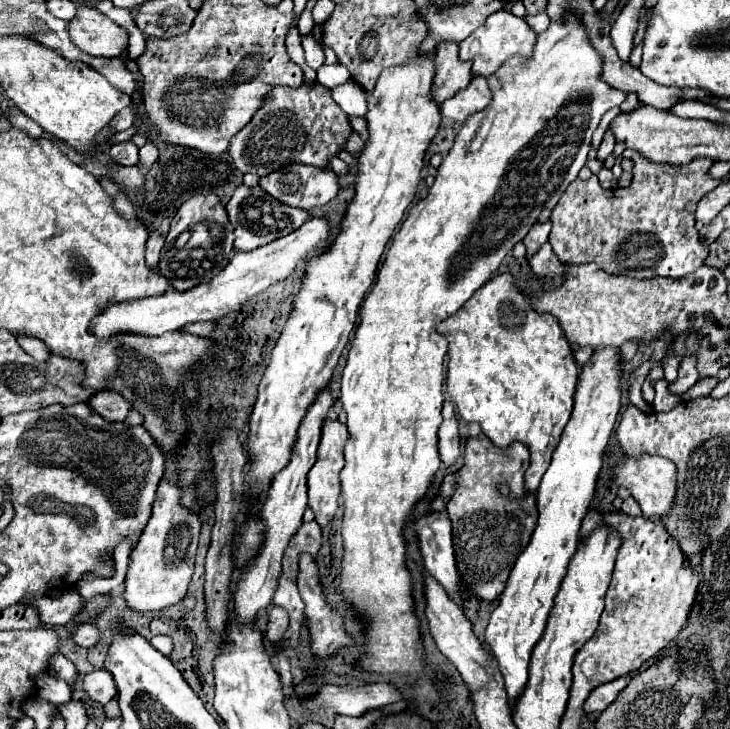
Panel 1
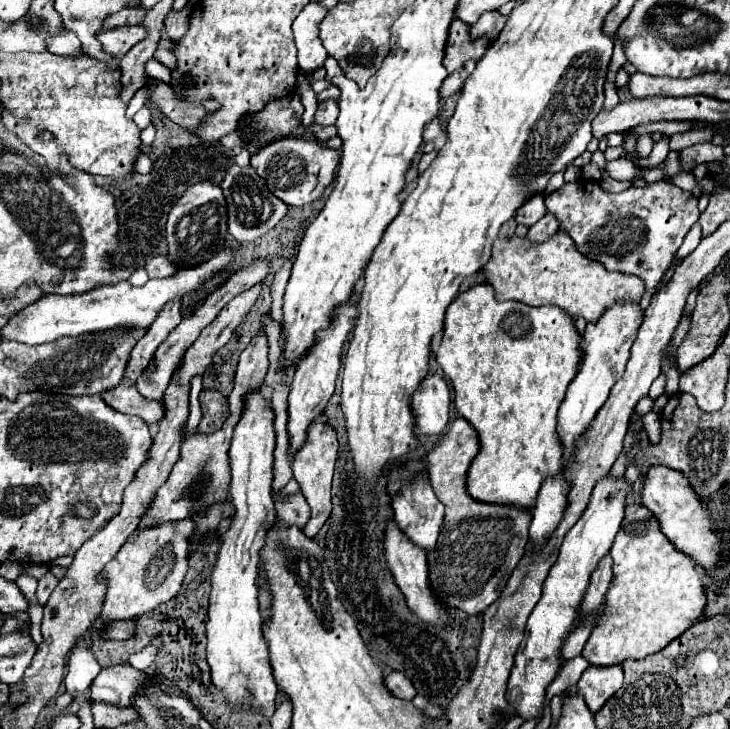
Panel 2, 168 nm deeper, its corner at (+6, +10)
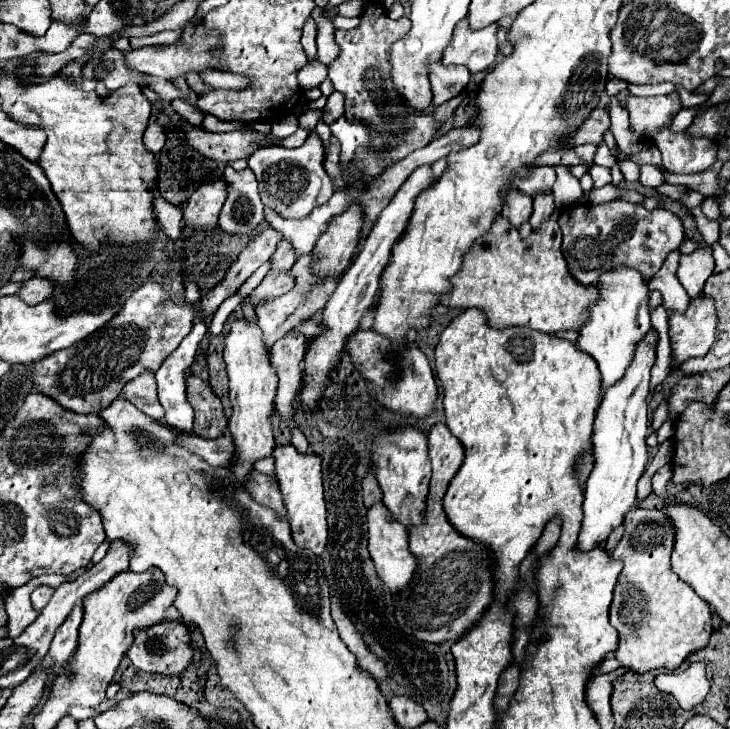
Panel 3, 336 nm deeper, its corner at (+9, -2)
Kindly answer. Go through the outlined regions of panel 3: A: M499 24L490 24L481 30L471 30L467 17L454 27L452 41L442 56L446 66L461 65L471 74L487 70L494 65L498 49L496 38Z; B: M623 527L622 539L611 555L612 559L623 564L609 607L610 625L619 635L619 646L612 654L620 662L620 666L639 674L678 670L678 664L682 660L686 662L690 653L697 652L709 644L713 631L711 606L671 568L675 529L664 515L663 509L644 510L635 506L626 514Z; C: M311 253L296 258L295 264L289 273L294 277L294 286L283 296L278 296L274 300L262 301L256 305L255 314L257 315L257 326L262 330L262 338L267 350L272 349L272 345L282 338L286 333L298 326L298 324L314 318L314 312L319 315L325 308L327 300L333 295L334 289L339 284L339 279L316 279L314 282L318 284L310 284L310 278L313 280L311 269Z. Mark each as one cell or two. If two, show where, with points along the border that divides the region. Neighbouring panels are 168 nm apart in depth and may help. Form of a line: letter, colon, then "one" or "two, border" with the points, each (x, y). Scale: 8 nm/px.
A: one
B: one
C: one

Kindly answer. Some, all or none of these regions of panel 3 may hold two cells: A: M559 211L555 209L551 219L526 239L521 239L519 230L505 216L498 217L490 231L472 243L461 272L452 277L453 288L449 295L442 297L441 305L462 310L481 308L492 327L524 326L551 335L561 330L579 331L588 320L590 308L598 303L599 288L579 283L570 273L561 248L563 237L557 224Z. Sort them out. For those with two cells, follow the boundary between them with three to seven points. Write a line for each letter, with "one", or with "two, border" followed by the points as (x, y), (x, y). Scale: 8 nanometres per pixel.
A: one

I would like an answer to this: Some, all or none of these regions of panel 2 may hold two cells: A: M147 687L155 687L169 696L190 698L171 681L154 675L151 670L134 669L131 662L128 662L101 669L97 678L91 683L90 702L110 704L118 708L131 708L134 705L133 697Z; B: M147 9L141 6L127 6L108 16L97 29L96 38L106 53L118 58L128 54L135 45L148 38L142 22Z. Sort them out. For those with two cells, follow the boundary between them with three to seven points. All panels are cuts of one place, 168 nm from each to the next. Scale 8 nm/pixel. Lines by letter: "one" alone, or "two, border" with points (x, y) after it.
A: one
B: two, border (141, 25), (126, 25), (101, 31), (96, 35)

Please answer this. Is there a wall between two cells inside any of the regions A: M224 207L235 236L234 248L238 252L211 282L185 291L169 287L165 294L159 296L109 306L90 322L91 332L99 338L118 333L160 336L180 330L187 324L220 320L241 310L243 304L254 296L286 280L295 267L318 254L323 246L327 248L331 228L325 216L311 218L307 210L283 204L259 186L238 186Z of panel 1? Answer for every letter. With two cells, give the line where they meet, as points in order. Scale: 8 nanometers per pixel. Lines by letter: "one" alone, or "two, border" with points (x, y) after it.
A: two, border (309, 216), (297, 229), (282, 237), (268, 241), (255, 249), (238, 251)

